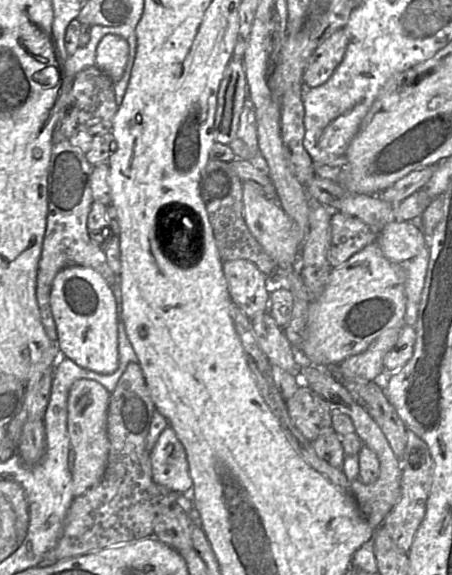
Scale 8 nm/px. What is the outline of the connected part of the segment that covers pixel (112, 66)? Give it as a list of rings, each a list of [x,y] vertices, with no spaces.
[[[107,34],[102,37],[96,48],[96,65],[112,82],[121,79],[129,56],[129,45],[118,35]]]

